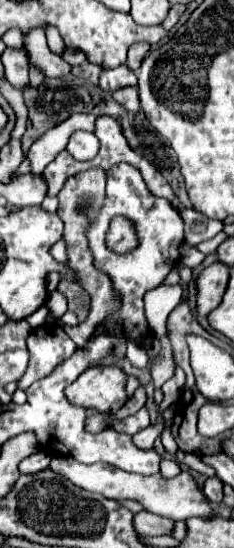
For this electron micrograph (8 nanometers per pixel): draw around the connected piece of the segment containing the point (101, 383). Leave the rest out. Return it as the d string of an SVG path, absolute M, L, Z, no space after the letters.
M93 366L65 388L67 400L81 408L95 408L101 414L117 412L125 400L127 374L121 366Z

